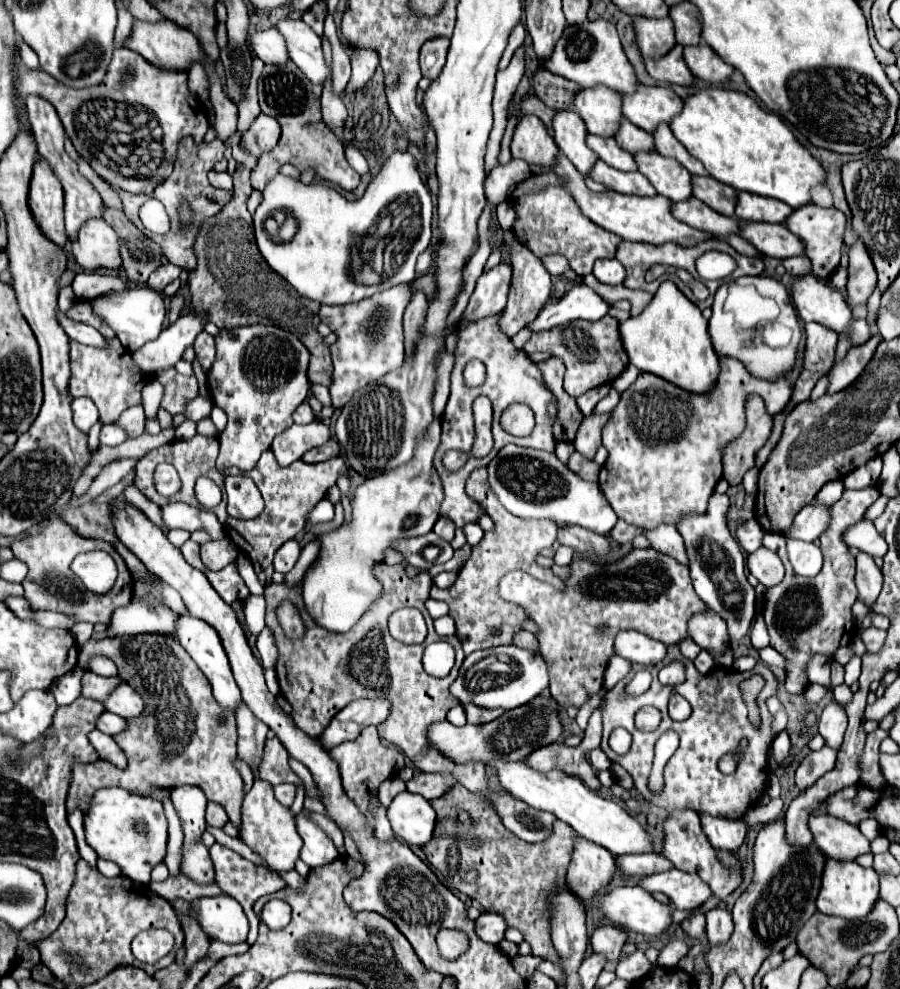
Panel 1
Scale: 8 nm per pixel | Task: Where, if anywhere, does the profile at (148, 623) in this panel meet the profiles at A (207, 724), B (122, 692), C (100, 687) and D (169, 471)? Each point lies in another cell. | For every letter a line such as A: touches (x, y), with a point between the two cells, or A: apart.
A: touches (141, 633)
B: apart
C: apart
D: apart

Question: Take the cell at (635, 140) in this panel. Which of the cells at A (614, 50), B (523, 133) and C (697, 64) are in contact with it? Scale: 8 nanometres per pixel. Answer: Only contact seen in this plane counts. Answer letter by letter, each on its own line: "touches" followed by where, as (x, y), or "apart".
A: apart
B: apart
C: apart

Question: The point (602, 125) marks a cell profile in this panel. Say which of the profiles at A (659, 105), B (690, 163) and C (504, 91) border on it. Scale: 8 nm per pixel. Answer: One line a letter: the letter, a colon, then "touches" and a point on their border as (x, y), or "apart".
A: touches (620, 106)
B: apart
C: apart

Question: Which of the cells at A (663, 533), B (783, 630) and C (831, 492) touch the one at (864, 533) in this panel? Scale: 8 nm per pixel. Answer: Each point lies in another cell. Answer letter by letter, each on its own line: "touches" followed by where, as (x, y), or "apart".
A: apart
B: touches (847, 529)
C: apart

